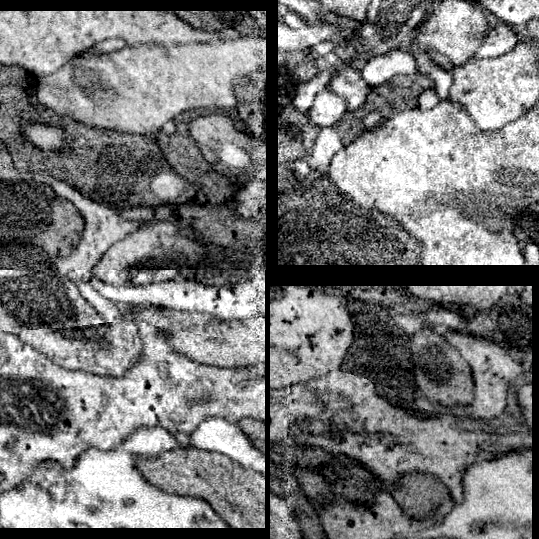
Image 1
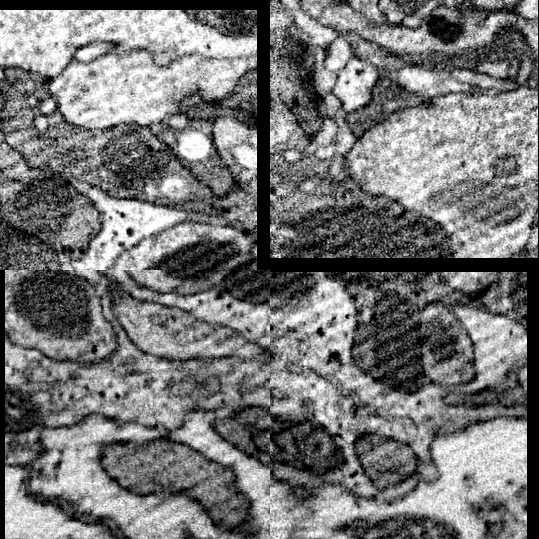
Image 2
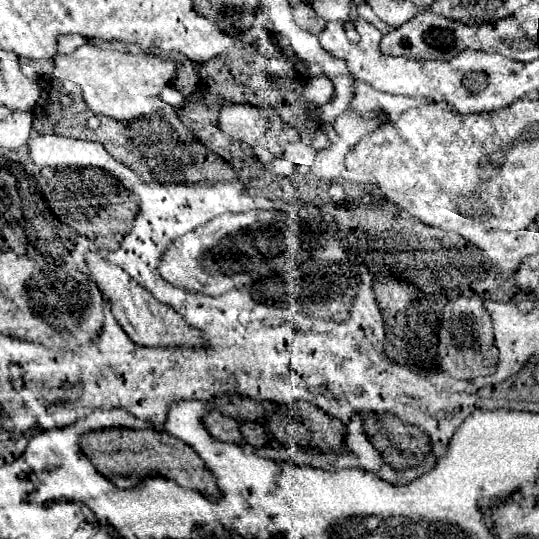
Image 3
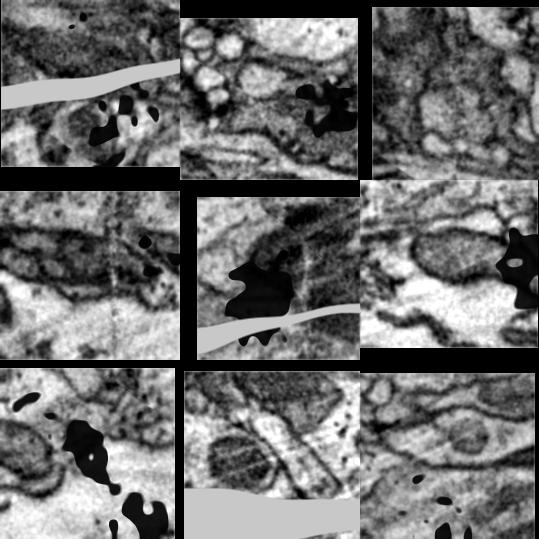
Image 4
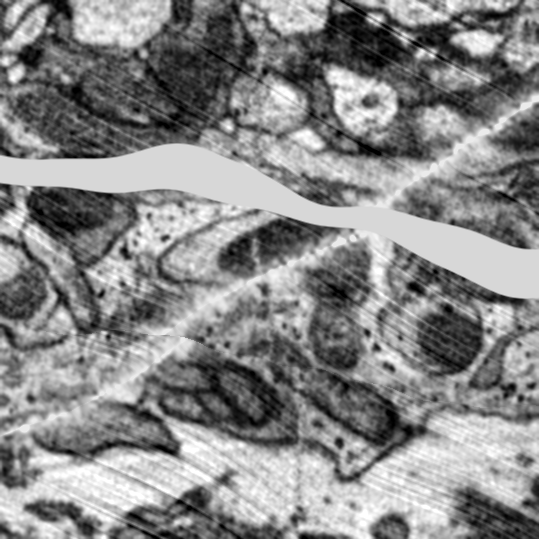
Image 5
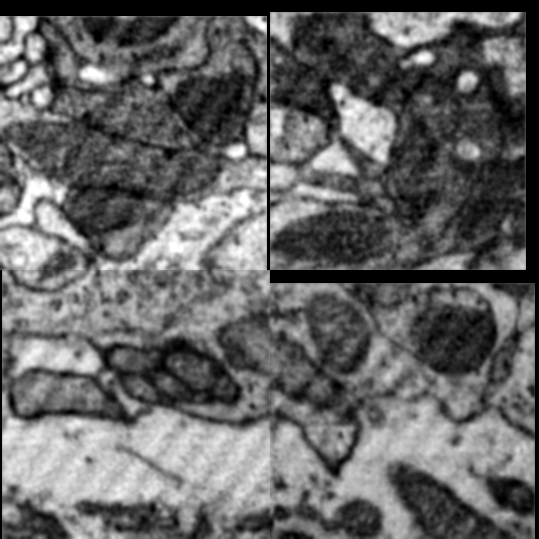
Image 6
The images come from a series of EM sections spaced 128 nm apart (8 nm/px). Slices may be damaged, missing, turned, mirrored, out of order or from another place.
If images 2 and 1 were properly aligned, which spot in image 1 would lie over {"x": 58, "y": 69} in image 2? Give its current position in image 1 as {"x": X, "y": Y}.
{"x": 51, "y": 68}

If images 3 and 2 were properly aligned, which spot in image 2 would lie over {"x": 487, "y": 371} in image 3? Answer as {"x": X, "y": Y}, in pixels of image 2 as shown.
{"x": 461, "y": 369}

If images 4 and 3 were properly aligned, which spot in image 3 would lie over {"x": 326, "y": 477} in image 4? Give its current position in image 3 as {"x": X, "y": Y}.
{"x": 145, "y": 298}

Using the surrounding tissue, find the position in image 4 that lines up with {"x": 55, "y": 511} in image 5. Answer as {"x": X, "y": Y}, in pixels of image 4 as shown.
{"x": 406, "y": 318}

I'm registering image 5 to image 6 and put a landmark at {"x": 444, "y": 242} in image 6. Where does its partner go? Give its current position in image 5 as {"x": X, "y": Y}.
{"x": 452, "y": 202}

